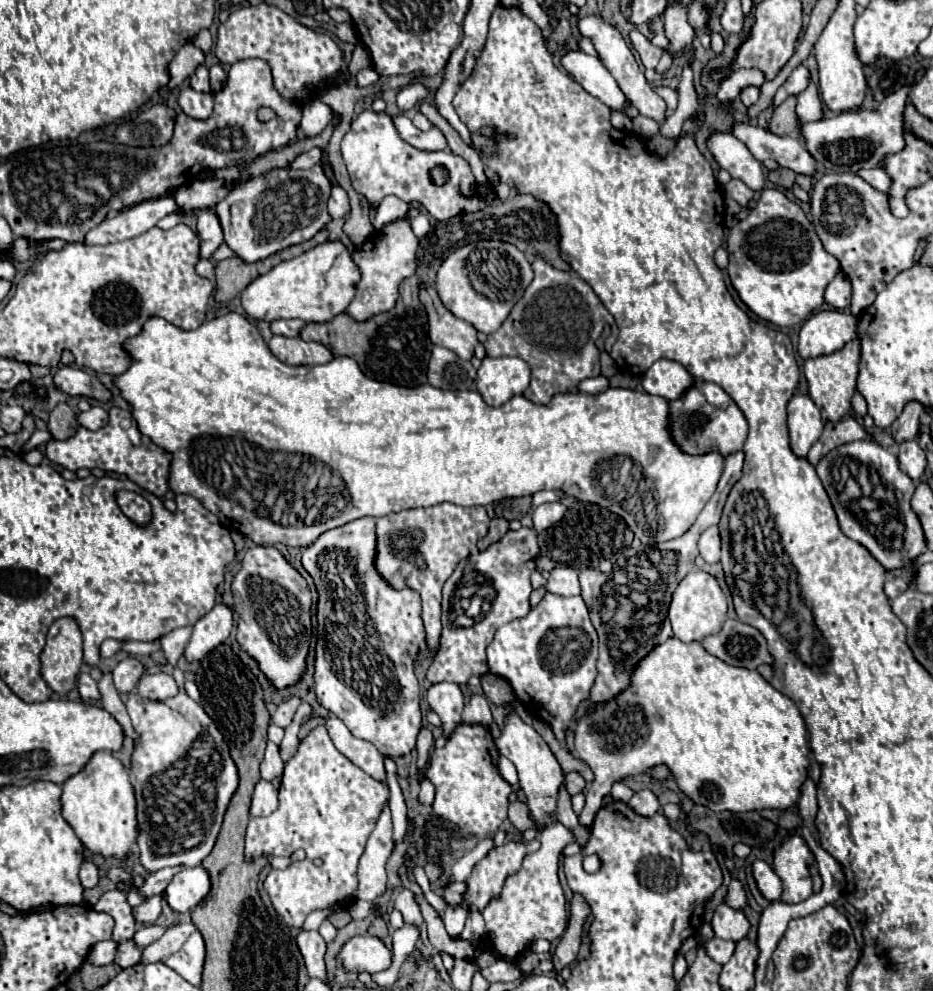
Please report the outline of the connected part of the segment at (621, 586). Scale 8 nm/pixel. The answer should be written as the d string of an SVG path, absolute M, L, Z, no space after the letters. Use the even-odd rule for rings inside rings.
M741 450L725 458L725 470L715 494L701 510L695 524L683 536L663 544L629 548L625 556L613 564L613 572L609 576L591 568L579 574L581 596L589 608L591 622L599 634L599 674L595 686L591 688L591 702L611 700L621 690L629 688L629 674L633 666L641 658L645 658L653 646L663 644L667 638L673 636L667 618L667 608L673 590L691 570L695 570L695 558L699 556L697 540L703 534L703 530L707 530L713 524L719 524L727 494L743 476L743 460L745 454Z

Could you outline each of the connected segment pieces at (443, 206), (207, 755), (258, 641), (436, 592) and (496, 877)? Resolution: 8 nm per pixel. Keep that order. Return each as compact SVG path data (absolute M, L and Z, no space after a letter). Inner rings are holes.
M363 110L357 114L343 138L343 158L347 160L345 164L353 188L369 200L371 208L377 208L377 204L389 194L399 196L407 204L419 204L427 208L427 212L437 220L449 220L461 212L477 212L487 206L487 200L477 194L469 164L461 156L455 156L449 150L421 152L417 148L411 148L411 144L399 138L391 118L383 112ZM435 166L441 166L449 172L447 184L437 186L433 182L431 170Z
M174 666L173 677L179 686L179 694L175 698L167 698L165 702L153 702L141 698L137 692L127 696L127 710L133 722L133 728L141 734L141 746L135 748L131 760L133 788L137 796L137 820L139 820L139 856L141 864L155 872L167 866L199 866L201 860L211 852L215 838L219 834L225 808L237 790L237 768L229 756L229 748L213 724L213 720L205 714L205 710L185 694L184 673Z
M273 546L247 550L241 570L231 582L235 612L239 614L237 642L259 662L265 676L277 686L299 680L311 636L311 592L305 578Z
M457 504L403 510L377 520L375 568L393 588L411 586L421 594L429 648L437 648L441 636L441 586L451 576L457 562L477 550L477 542L485 538L487 528L489 516L483 506L463 508Z
M538 838L528 844L523 842L507 842L501 848L491 850L477 866L467 880L467 892L463 900L463 908L483 910L493 896L499 896L503 880L515 874L521 868L523 856L537 851L541 846Z

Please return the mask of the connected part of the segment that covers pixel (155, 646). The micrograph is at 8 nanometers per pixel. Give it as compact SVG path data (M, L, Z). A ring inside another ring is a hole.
M151 640L151 642L125 642L123 644L123 650L127 654L133 654L133 656L149 656L149 654L157 652L159 648L161 648L159 640Z

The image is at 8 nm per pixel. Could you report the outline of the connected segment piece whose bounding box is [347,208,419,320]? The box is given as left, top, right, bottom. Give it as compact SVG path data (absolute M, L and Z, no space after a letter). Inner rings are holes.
M409 208L409 212L403 218L397 218L383 226L381 230L375 230L355 252L353 260L357 262L361 270L361 282L357 284L357 294L353 302L347 308L347 314L355 320L367 320L379 312L391 310L397 300L397 288L399 282L405 276L415 274L415 254L419 248L417 236L411 232L411 220L419 214L417 208Z

